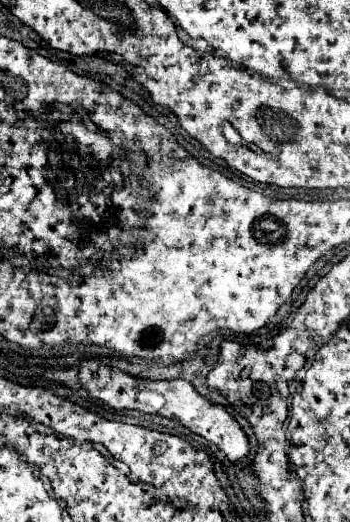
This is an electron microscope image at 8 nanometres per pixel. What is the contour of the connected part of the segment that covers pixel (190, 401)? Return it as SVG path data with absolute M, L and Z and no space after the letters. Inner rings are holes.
M83 361L79 367L79 381L83 389L89 391L93 399L103 401L111 409L137 409L145 413L159 413L167 419L175 419L193 433L201 435L209 443L217 445L229 461L237 463L249 455L249 439L241 425L233 419L231 413L219 403L211 403L207 397L199 395L189 381L171 379L171 381L145 381L135 379L119 369L109 369L105 365L97 365L97 361Z

